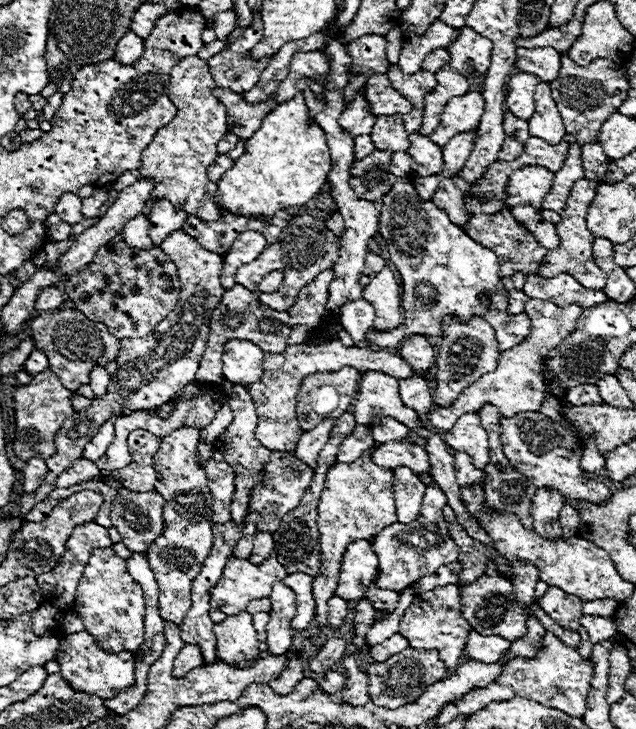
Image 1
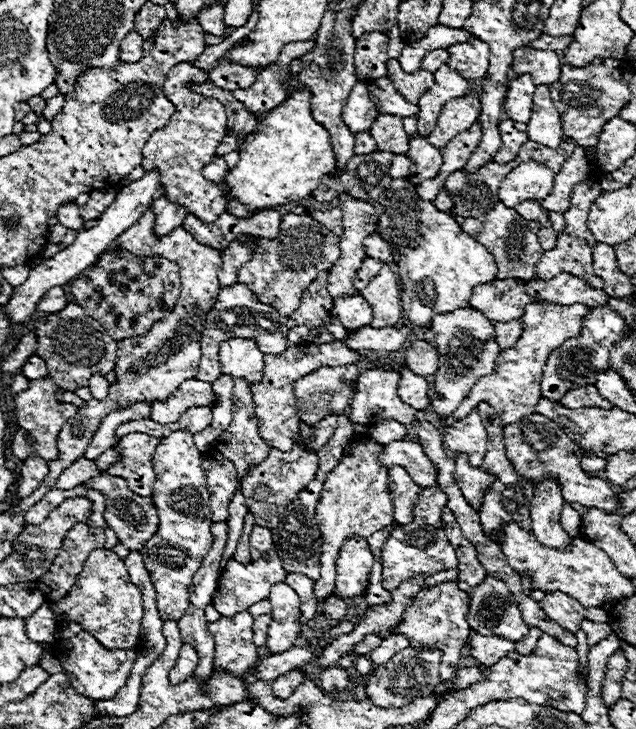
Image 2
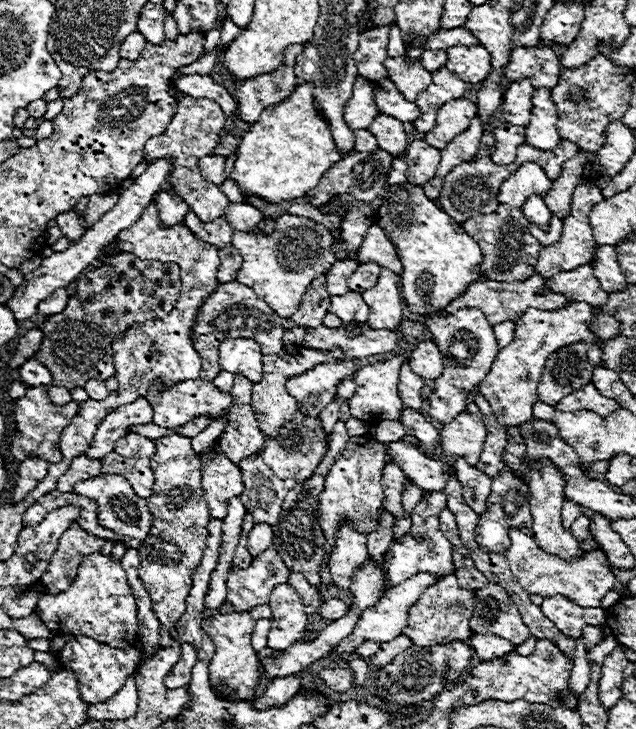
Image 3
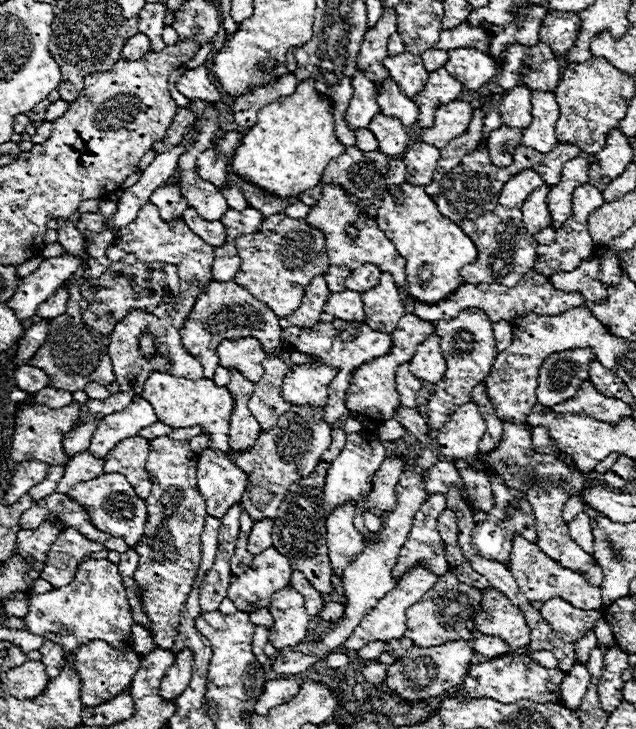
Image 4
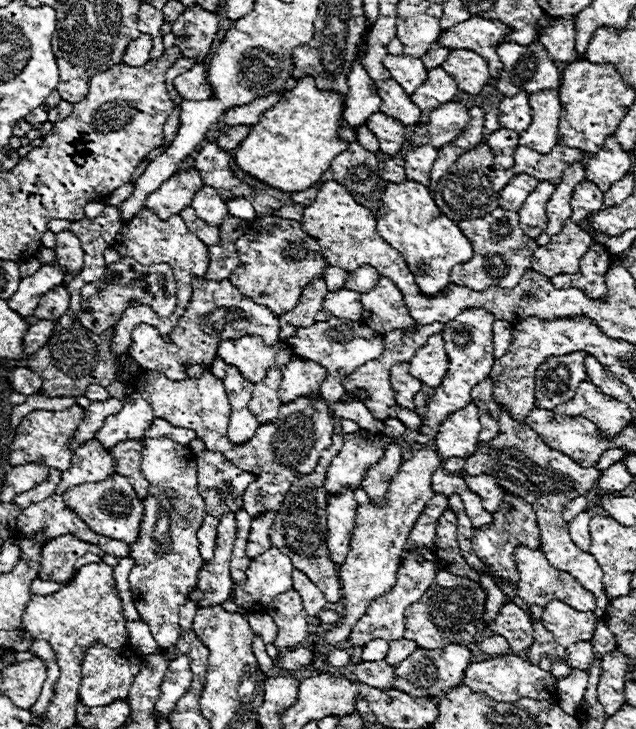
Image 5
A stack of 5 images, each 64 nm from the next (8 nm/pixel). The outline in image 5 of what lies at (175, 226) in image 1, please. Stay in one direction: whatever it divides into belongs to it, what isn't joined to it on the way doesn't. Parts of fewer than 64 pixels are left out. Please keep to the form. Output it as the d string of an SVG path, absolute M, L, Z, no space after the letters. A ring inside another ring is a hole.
M188 168L186 172L180 172L166 180L162 188L158 188L154 194L146 198L146 206L152 208L158 218L168 220L174 214L180 214L186 206L190 206L190 200L194 192L202 188L202 180L196 168Z

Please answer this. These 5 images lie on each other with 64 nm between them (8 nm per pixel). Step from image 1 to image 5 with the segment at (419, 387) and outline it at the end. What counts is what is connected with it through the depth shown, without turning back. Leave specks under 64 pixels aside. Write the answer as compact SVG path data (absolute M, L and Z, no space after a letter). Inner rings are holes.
M396 364L394 372L390 374L394 376L394 392L396 392L396 400L400 406L414 410L414 394L418 394L422 390L422 382L414 376L410 376L408 372L408 364Z

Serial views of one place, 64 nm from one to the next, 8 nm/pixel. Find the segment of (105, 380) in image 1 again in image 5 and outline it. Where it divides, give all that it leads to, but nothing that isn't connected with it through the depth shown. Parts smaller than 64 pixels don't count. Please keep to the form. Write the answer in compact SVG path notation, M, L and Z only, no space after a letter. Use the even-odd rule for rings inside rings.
M90 384L90 388L86 390L86 398L92 400L92 402L98 402L98 400L106 400L106 398L110 398L110 394L106 392L104 386L100 386L100 384Z

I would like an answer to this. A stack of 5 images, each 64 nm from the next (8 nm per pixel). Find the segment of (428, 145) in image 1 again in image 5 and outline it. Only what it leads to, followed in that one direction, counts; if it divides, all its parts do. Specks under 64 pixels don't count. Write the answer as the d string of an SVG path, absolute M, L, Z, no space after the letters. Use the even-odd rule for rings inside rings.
M418 146L406 152L404 156L404 168L406 168L406 180L418 182L422 186L430 184L430 170L432 164L438 158L438 150L430 146Z

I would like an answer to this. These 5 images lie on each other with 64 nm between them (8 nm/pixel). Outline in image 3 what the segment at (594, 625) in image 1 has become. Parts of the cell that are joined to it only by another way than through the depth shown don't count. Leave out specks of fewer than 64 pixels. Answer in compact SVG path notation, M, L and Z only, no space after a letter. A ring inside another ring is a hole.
M586 626L582 628L582 636L584 636L584 644L586 648L594 648L594 644L598 644L602 638L604 638L604 632L602 632L602 626Z

